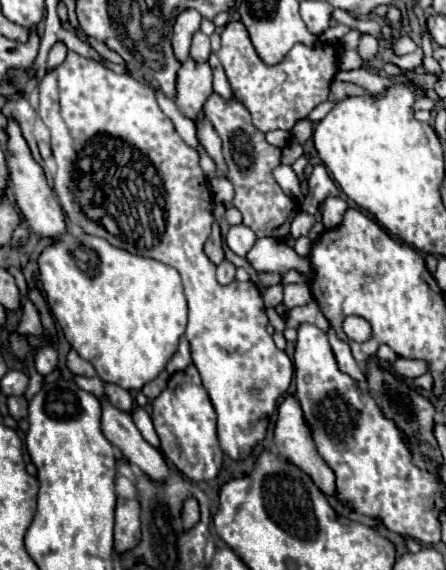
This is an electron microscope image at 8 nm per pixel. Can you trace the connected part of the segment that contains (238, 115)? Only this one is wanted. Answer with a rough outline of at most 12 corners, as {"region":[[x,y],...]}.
{"region":[[212,94],[232,204],[258,236],[284,240],[298,204],[272,178],[266,144],[238,100]]}

